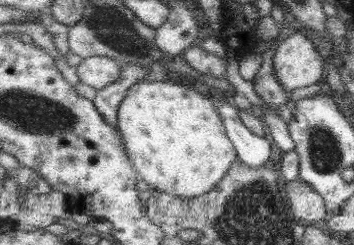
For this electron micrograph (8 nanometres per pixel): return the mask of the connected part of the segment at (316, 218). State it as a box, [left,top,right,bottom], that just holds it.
[285,178,331,226]

